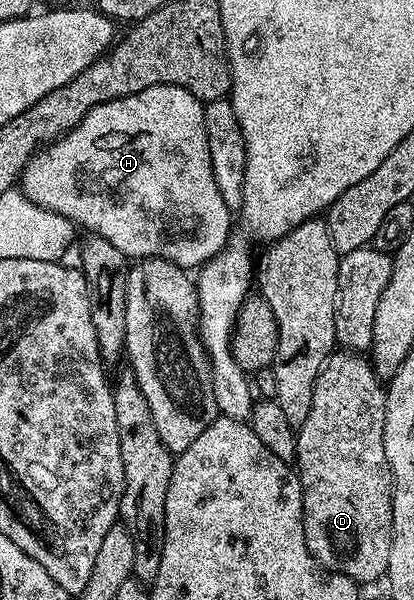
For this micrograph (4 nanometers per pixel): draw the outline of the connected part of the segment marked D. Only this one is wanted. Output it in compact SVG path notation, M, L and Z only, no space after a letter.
M336 349L317 376L309 416L297 428L294 465L303 489L303 527L309 552L327 570L349 576L356 584L374 584L386 575L391 539L391 473L385 460L387 391L362 353Z

